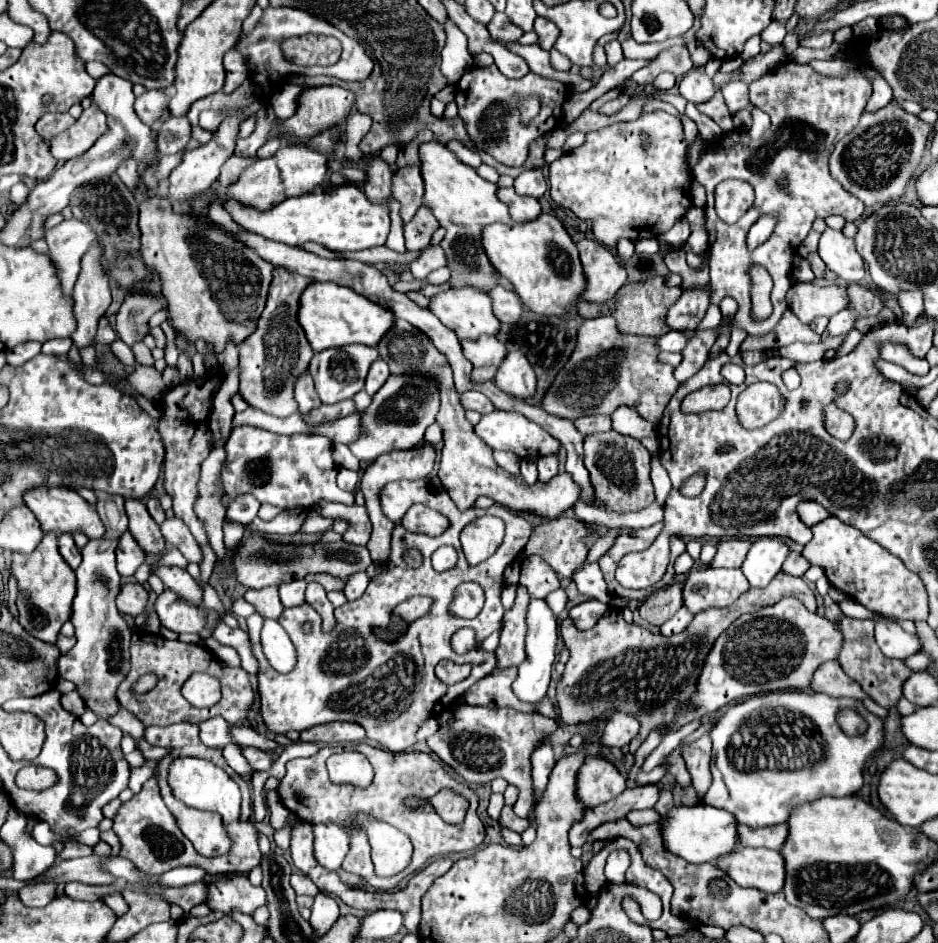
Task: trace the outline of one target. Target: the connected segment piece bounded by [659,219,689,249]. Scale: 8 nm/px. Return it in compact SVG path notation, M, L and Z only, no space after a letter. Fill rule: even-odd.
M681 219L681 221L677 221L677 227L673 227L669 233L663 233L659 241L669 243L671 247L679 249L687 241L687 237L689 237L689 223L687 223L687 219Z

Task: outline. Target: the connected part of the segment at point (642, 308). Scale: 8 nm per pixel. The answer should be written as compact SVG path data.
M653 277L647 279L643 283L627 283L623 285L617 295L601 305L593 305L587 301L579 301L577 303L577 313L581 319L595 319L595 317L613 317L617 321L617 329L619 333L631 333L631 335L647 335L647 337L661 337L665 333L669 333L669 327L665 323L667 311L671 305L675 305L675 301L681 297L681 289L679 287L665 287L663 277Z

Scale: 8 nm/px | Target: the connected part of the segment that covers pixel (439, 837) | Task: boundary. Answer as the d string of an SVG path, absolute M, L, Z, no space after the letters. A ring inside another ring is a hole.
M347 743L343 747L335 747L335 753L337 751L359 751L369 759L369 763L373 765L375 769L375 779L369 787L361 789L361 787L355 787L355 785L337 785L329 779L327 775L326 761L333 754L332 749L329 746L322 747L317 755L309 757L309 759L291 759L287 763L287 775L279 781L279 787L277 787L277 793L283 801L283 805L289 809L289 805L299 805L299 802L303 805L299 807L293 807L293 813L305 821L305 823L321 823L321 821L343 821L347 819L349 815L357 815L357 813L365 813L365 815L371 815L371 817L377 817L381 821L387 821L389 825L397 827L399 831L407 833L411 843L413 843L413 857L411 857L411 863L405 871L401 871L399 875L395 877L387 877L387 879L381 879L375 875L373 871L373 861L371 861L371 847L367 843L367 837L363 833L355 833L355 839L353 839L353 847L351 847L351 853L347 853L341 869L349 871L349 873L355 873L359 877L363 877L369 885L373 885L375 889L381 889L381 891L391 891L395 887L399 887L399 883L409 877L411 873L415 873L417 869L423 867L425 861L429 861L431 857L435 855L449 855L449 853L459 853L459 851L471 851L475 849L477 845L481 845L483 837L485 837L485 827L477 815L477 807L479 807L479 797L477 793L467 785L467 783L461 783L457 779L453 779L445 769L443 765L429 753L425 751L403 751L403 753L391 753L391 751L383 751L379 747L371 747L367 743ZM309 769L313 769L315 773L309 775ZM441 789L453 789L461 795L465 795L469 799L469 811L465 815L465 821L461 825L449 825L445 823L433 809L431 805L431 797L441 791ZM409 797L417 797L421 799L423 803L417 805L417 807L411 807L407 805L407 799Z

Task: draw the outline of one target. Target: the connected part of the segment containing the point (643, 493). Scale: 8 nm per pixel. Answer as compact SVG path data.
M615 431L593 433L585 437L583 449L585 449L585 467L591 473L595 497L601 505L617 513L630 513L640 511L655 501L653 485L649 479L651 453L641 445L639 439L619 435Z

